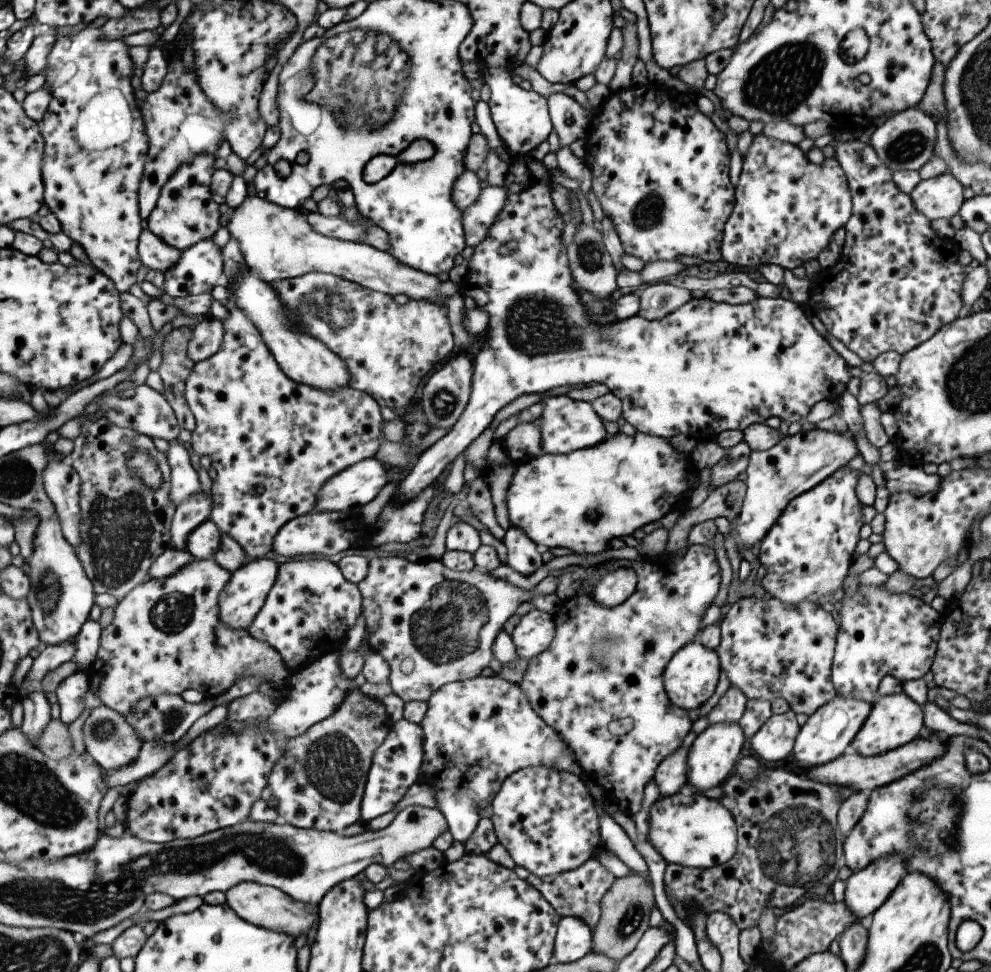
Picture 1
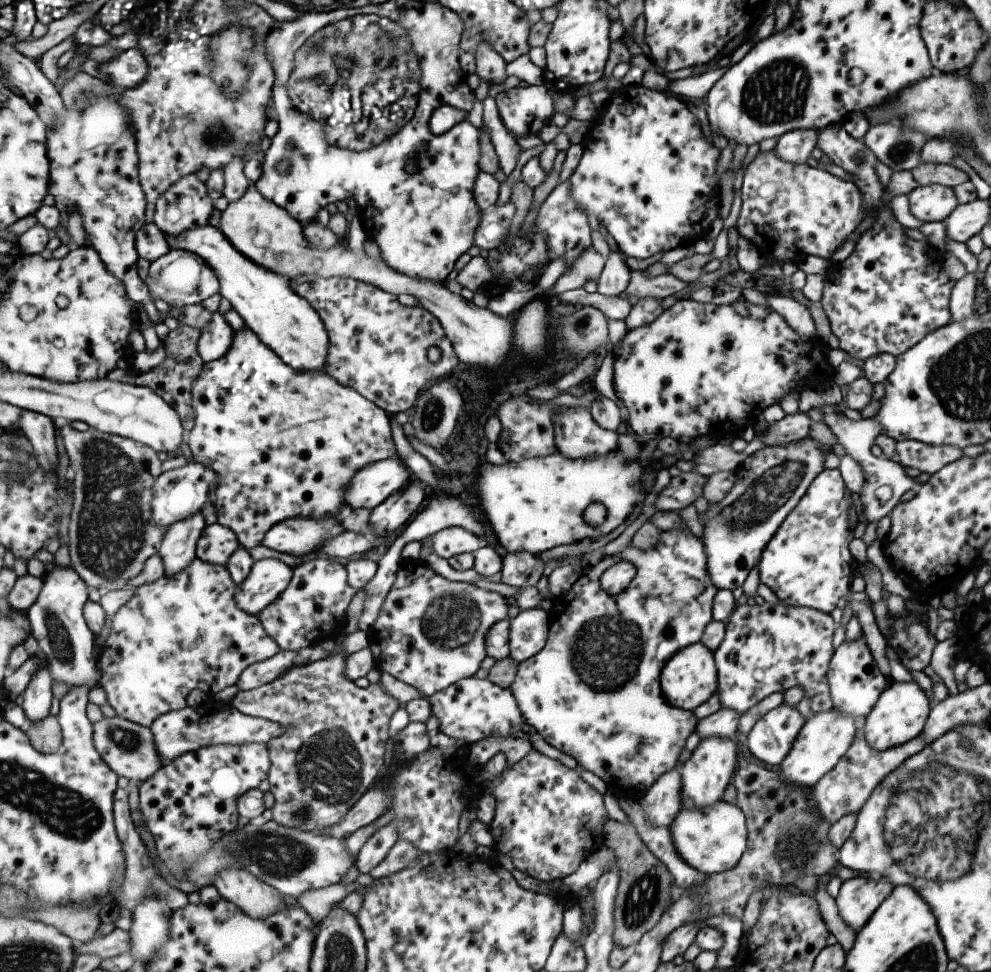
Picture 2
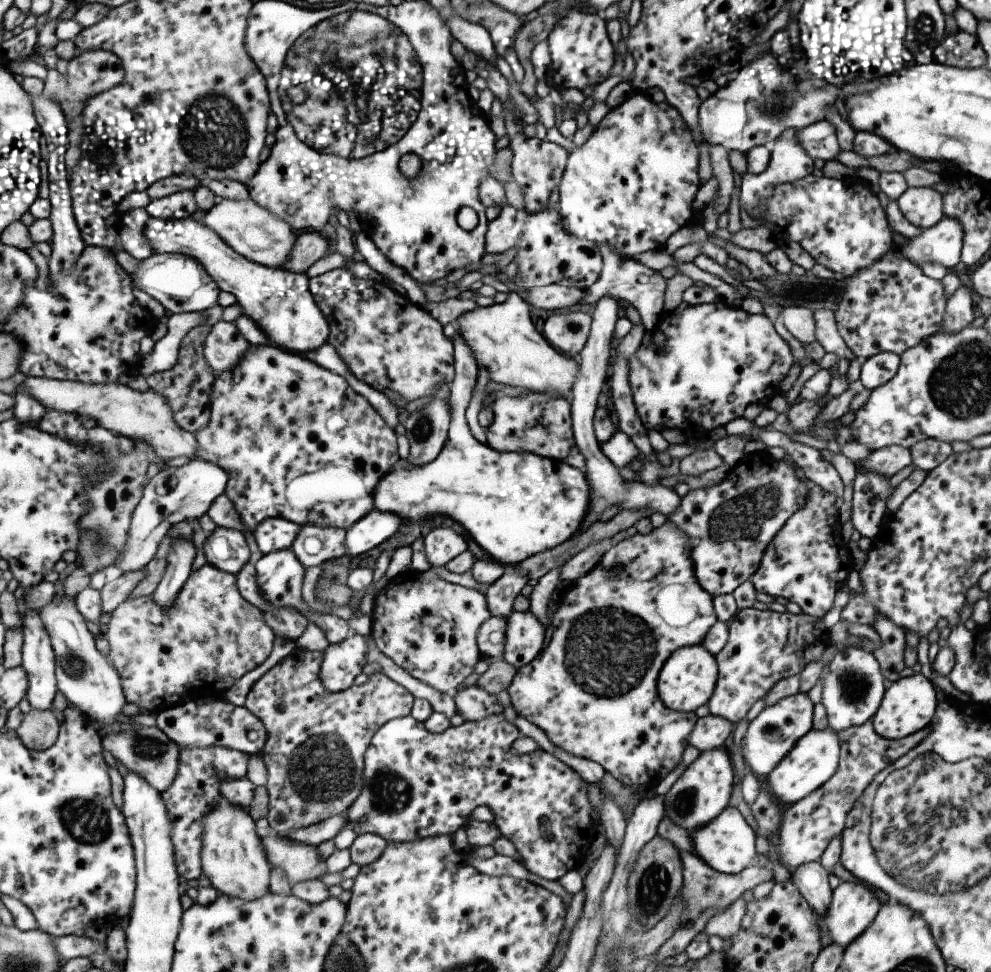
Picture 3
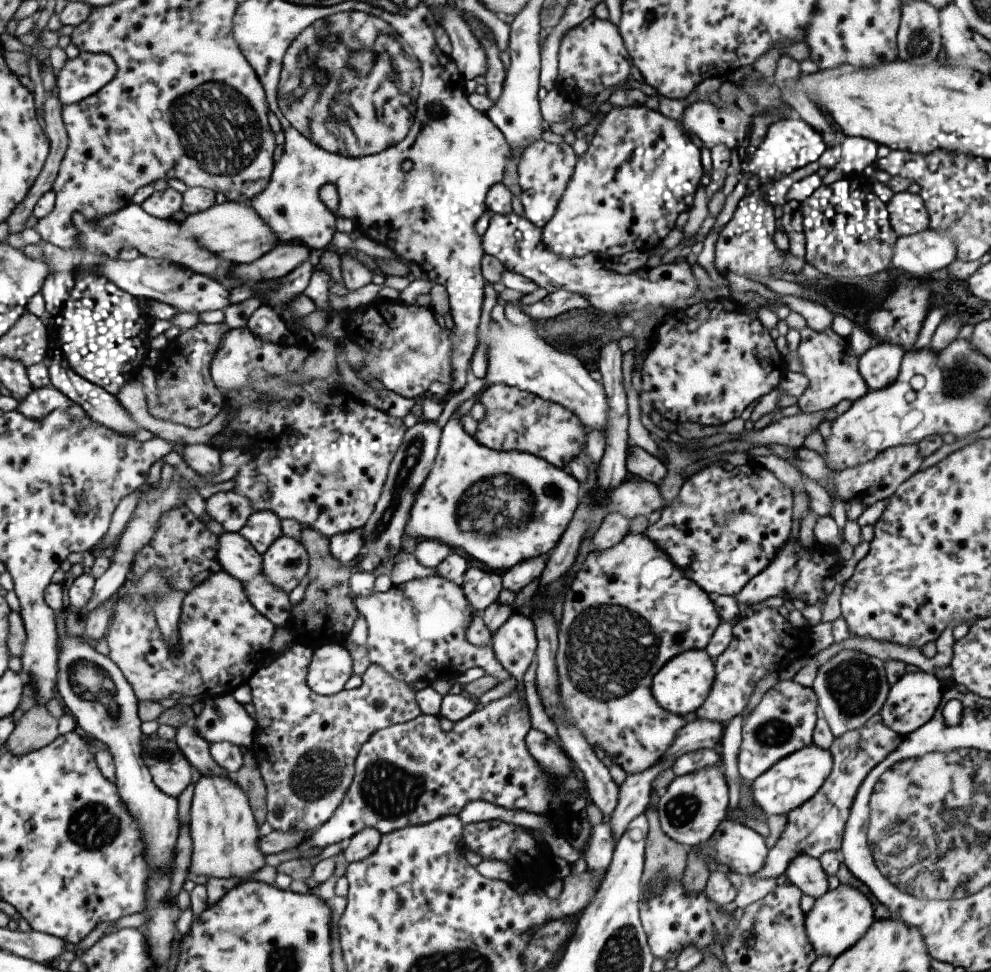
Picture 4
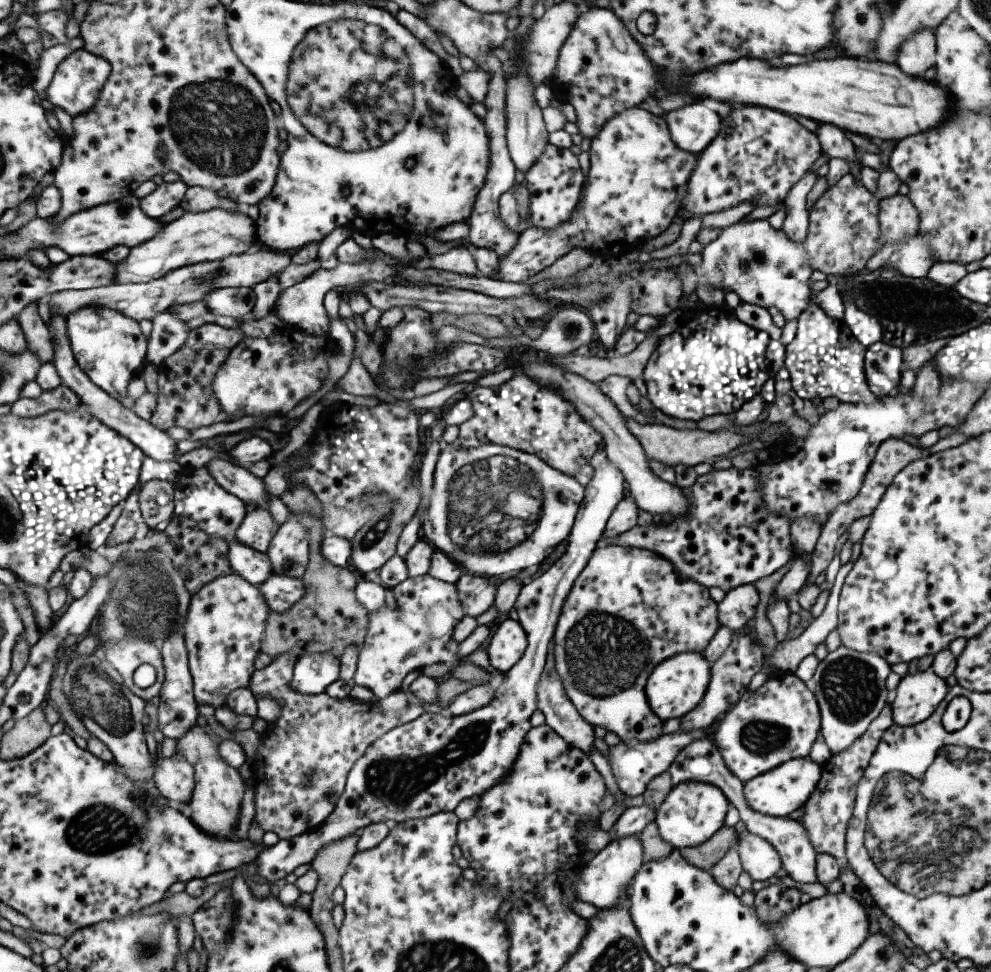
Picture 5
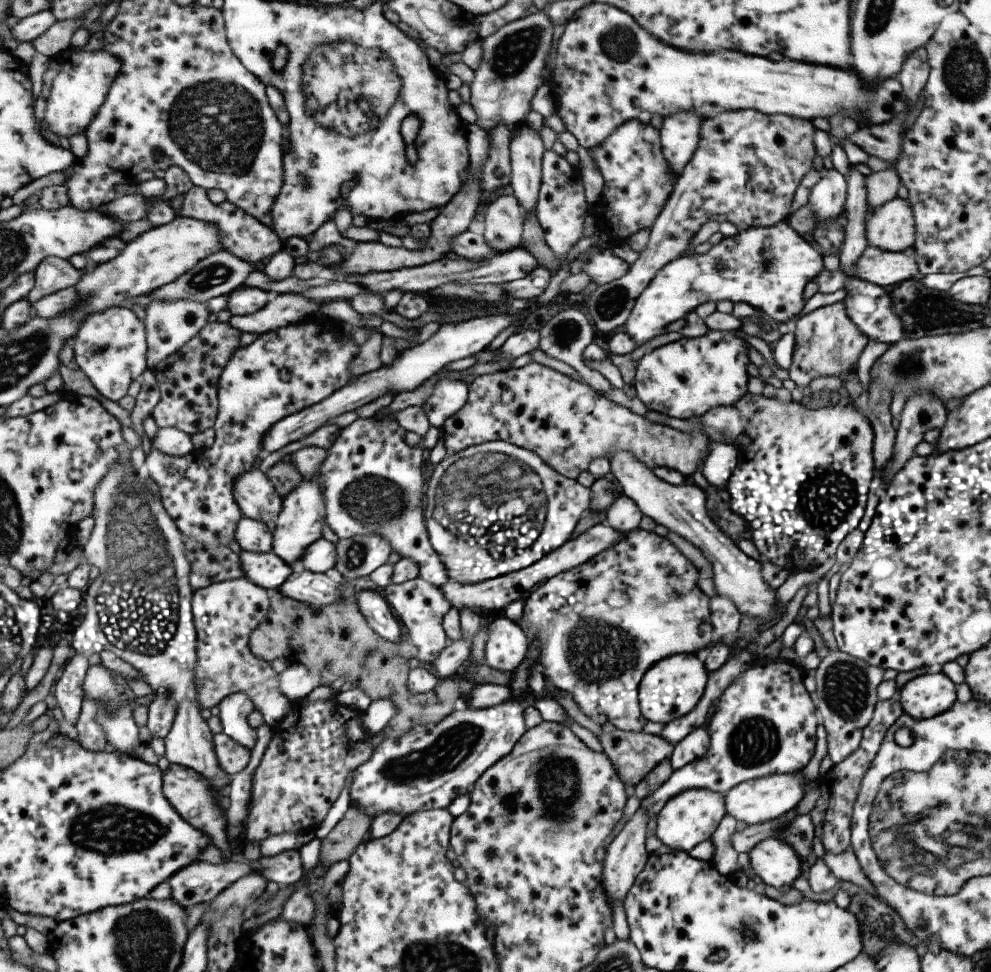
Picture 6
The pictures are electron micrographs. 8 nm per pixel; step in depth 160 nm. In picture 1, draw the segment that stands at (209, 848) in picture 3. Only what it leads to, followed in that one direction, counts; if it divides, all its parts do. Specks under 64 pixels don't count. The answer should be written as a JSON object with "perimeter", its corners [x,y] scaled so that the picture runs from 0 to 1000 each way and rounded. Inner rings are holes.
{"perimeter":[[[251,906],[242,907],[229,915],[226,918],[226,923],[228,931],[247,949],[296,965],[302,961],[311,965],[317,960],[321,949],[321,934],[318,931],[303,929],[281,914],[271,910],[262,910]]]}

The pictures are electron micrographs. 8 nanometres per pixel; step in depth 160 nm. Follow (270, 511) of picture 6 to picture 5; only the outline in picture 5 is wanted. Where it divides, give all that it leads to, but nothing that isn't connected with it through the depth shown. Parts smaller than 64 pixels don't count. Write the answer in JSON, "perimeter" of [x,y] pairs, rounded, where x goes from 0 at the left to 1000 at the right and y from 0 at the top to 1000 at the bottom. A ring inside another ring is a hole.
{"perimeter":[[[214,471],[207,477],[207,481],[227,506],[238,510],[247,521],[257,519],[259,522],[269,523],[272,510],[265,503],[264,493],[257,491],[249,483],[223,471]]]}

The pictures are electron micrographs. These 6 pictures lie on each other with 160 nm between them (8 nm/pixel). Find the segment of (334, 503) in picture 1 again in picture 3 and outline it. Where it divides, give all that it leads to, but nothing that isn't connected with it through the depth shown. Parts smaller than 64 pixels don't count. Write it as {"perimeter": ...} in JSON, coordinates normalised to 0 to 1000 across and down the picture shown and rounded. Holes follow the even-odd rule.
{"perimeter":[[[460,343],[455,350],[458,386],[452,395],[454,433],[449,457],[445,465],[428,478],[416,478],[406,473],[397,478],[393,486],[383,490],[374,509],[375,523],[400,529],[404,533],[404,539],[408,534],[414,535],[415,538],[427,538],[435,531],[454,533],[461,537],[471,553],[489,566],[496,576],[506,582],[523,581],[533,572],[558,564],[584,547],[593,526],[593,498],[589,484],[578,481],[569,473],[556,473],[541,467],[505,466],[477,451],[467,425],[475,410],[475,403],[479,400],[477,396],[482,379],[467,349]]]}

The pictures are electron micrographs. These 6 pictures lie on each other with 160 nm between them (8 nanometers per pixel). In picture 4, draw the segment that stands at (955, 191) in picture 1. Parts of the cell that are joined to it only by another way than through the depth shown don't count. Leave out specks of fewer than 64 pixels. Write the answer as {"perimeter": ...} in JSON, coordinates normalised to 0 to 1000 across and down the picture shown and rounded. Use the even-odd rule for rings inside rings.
{"perimeter":[[[915,194],[901,199],[894,209],[897,230],[904,243],[921,241],[936,234],[937,221],[931,205]]]}

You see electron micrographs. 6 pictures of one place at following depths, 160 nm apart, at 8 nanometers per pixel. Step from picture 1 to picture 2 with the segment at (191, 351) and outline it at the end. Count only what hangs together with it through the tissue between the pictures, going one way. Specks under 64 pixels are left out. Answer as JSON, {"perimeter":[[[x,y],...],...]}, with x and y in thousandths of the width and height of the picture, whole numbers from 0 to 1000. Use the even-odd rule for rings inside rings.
{"perimeter":[[[217,320],[211,331],[202,340],[198,361],[206,373],[223,368],[232,357],[236,340]]]}

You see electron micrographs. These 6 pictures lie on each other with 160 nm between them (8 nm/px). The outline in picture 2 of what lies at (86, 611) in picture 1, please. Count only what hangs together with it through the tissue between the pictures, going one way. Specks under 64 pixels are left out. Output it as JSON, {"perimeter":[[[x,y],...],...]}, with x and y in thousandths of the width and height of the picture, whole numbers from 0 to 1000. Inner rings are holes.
{"perimeter":[[[48,582],[42,593],[42,606],[35,619],[27,628],[27,634],[31,639],[32,654],[37,658],[39,671],[47,675],[51,681],[51,691],[55,698],[65,700],[70,705],[70,710],[78,707],[87,708],[90,712],[94,709],[105,706],[103,693],[98,685],[98,678],[93,677],[96,665],[97,652],[90,646],[89,640],[85,635],[85,626],[90,618],[89,601],[84,594],[72,583]]]}

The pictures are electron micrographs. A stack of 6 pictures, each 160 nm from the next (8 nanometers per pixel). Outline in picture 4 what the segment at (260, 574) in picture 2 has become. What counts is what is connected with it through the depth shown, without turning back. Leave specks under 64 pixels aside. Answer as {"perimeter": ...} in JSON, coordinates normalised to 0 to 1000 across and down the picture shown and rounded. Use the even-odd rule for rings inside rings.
{"perimeter":[[[286,549],[262,571],[261,590],[289,610],[294,609],[310,588],[310,569],[307,562]]]}

